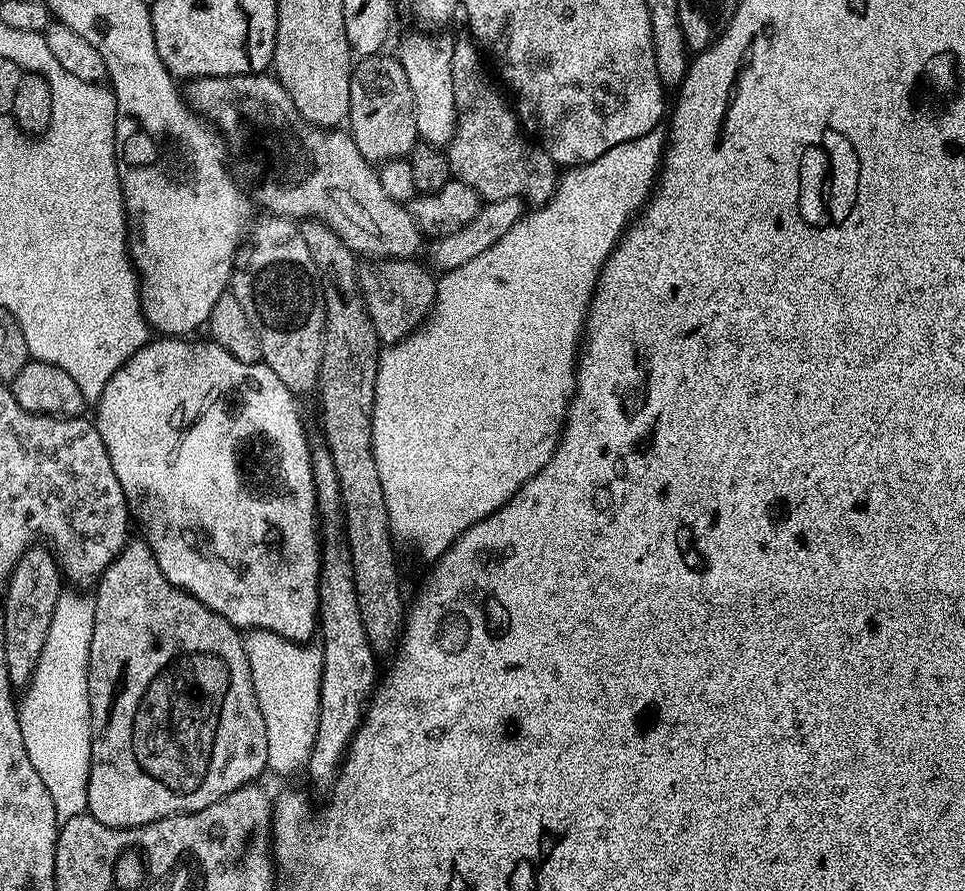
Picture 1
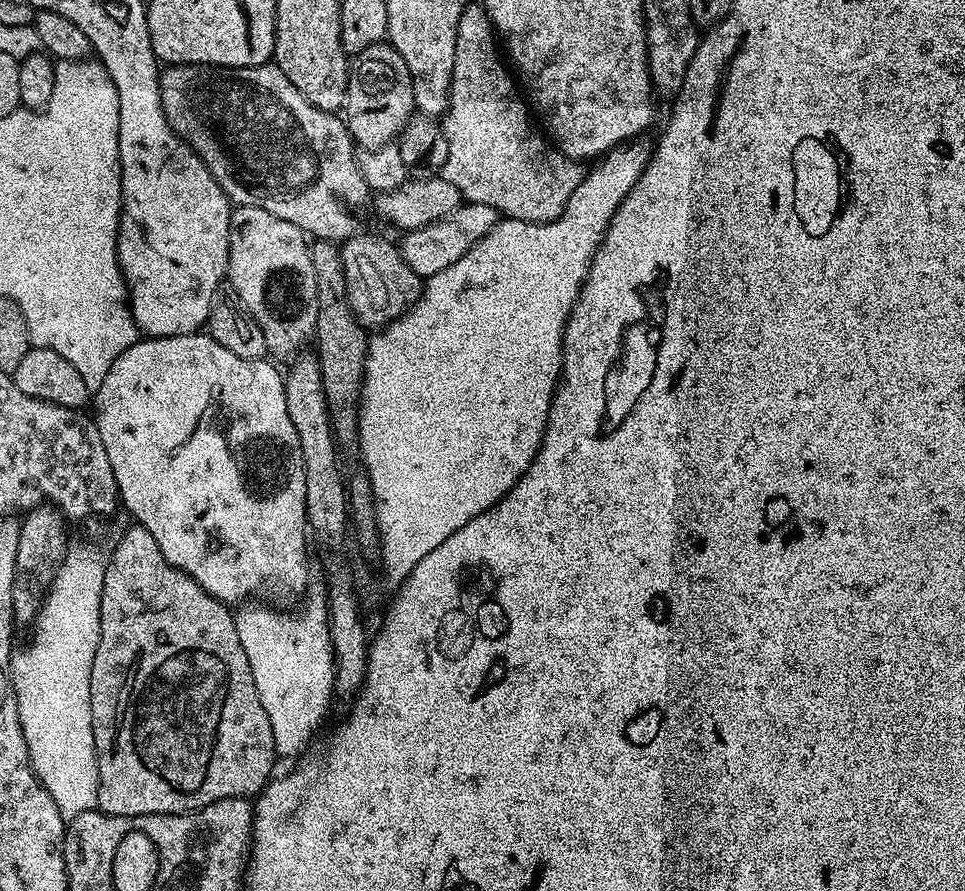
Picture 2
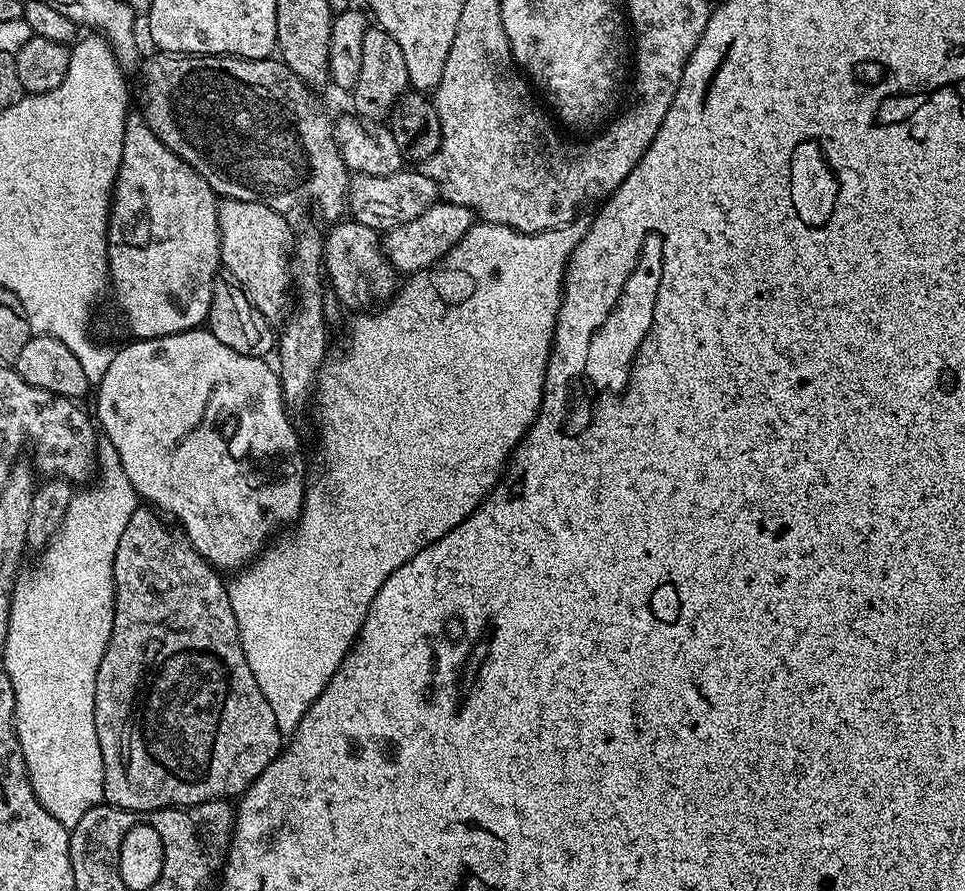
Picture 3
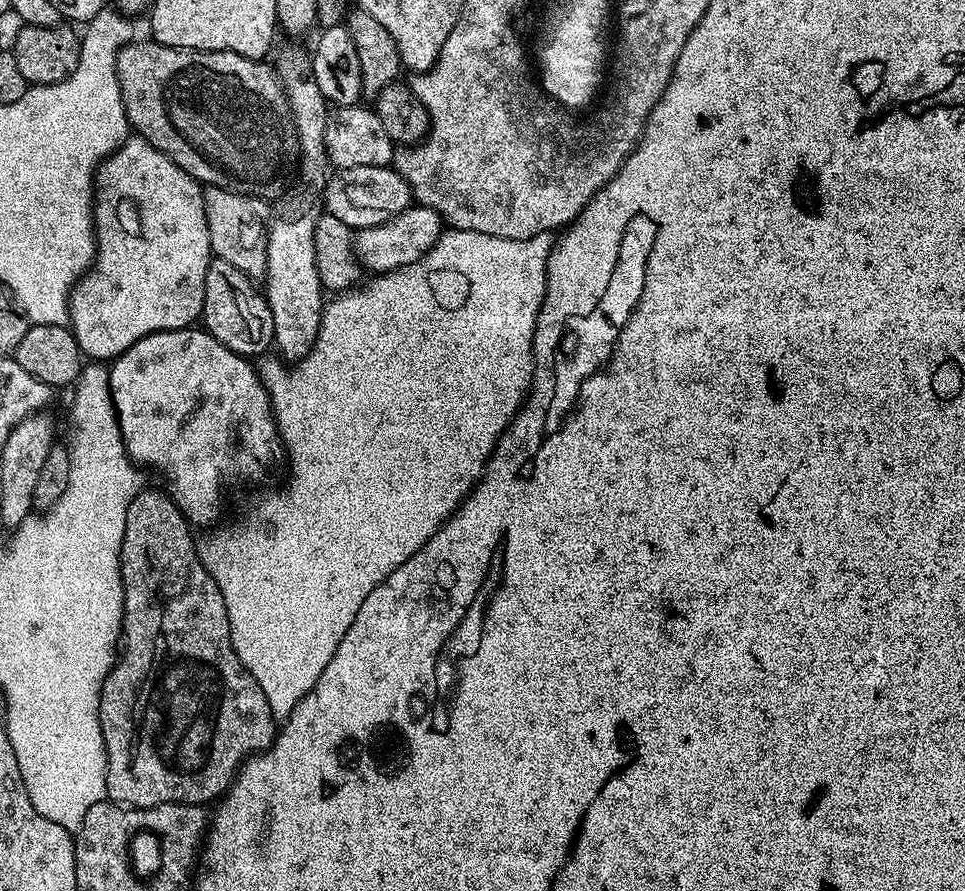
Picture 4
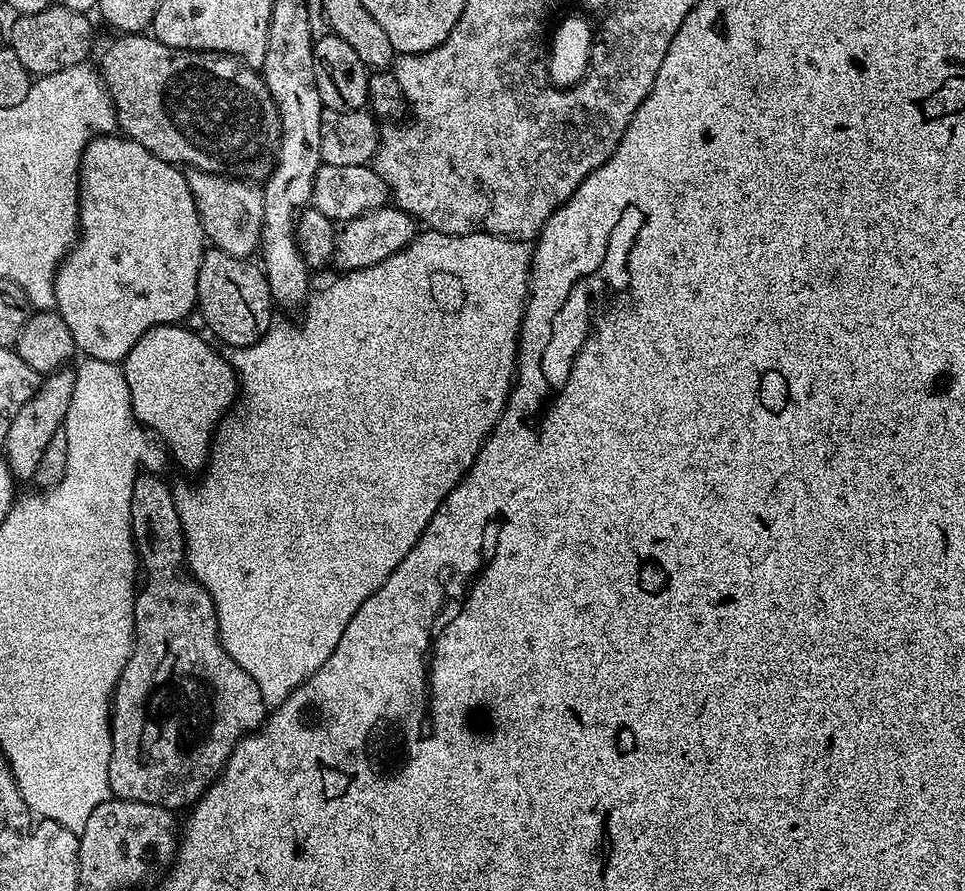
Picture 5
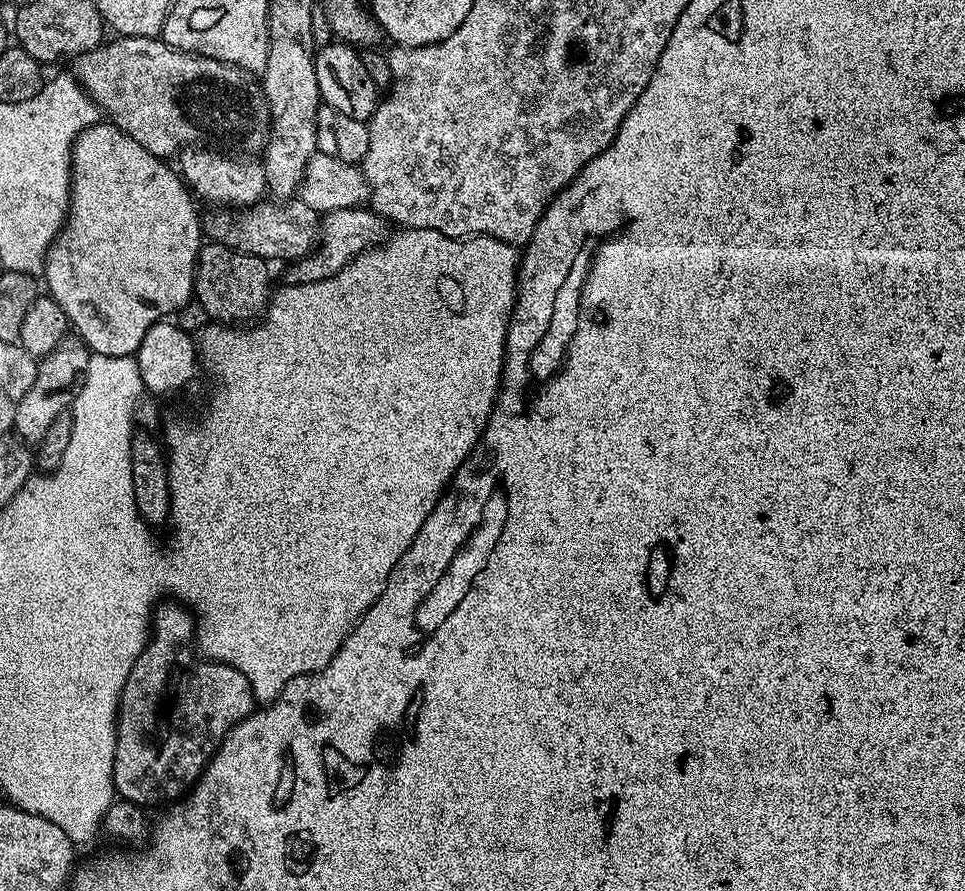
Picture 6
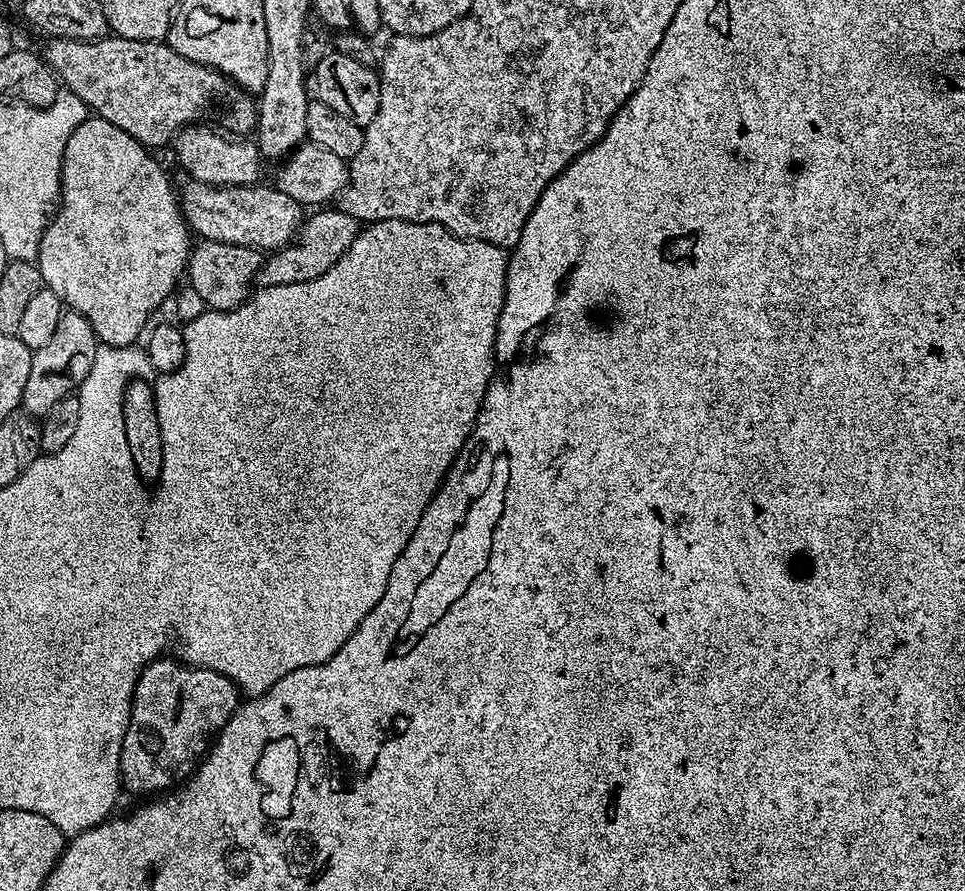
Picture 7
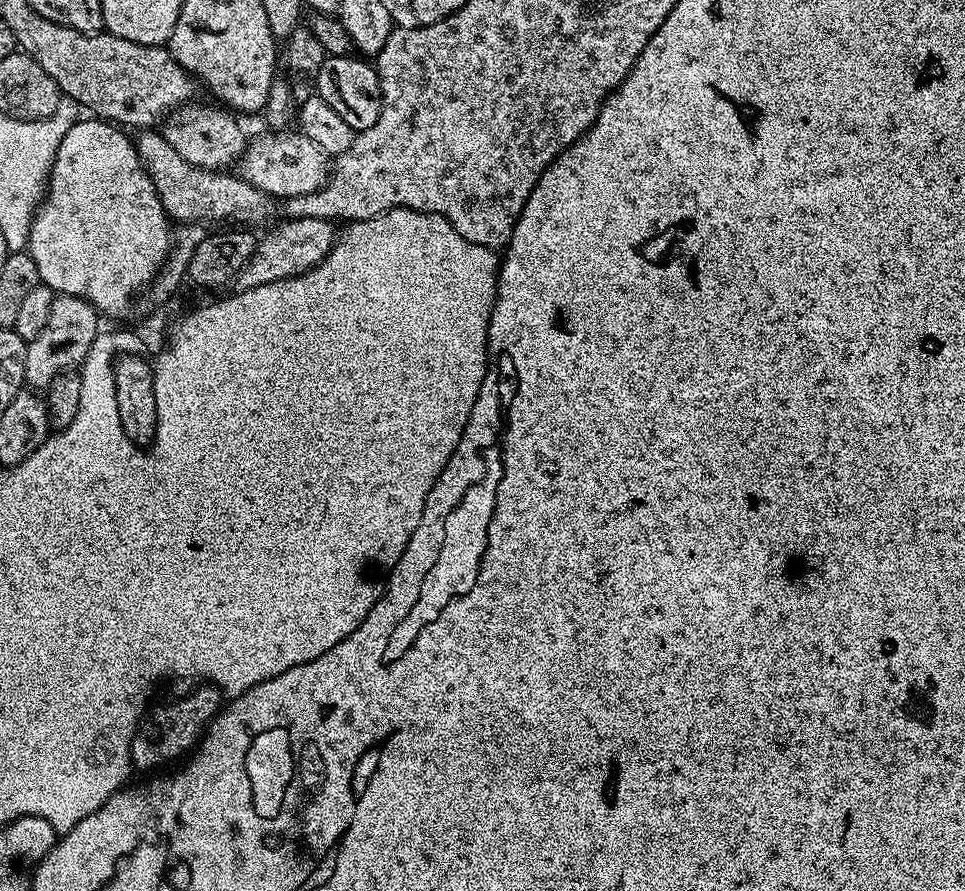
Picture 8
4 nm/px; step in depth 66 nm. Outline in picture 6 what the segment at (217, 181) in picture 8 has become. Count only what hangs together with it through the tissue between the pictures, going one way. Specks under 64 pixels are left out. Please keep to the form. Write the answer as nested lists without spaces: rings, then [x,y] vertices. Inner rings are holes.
[[[293,198],[287,203],[261,202],[252,205],[243,213],[241,220],[227,220],[224,216],[216,216],[212,225],[207,225],[208,232],[213,241],[225,244],[228,248],[236,248],[251,256],[259,256],[265,262],[272,260],[288,260],[295,262],[308,256],[316,250],[320,243],[321,213],[310,210],[306,202]]]

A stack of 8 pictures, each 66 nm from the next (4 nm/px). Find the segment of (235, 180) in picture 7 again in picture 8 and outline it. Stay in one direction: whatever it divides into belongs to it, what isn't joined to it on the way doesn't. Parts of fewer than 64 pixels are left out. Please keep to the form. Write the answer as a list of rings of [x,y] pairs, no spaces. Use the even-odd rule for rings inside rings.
[[[185,106],[179,109],[163,125],[162,134],[166,142],[170,142],[170,146],[174,146],[174,150],[178,150],[178,154],[182,154],[182,158],[186,158],[186,162],[190,162],[196,168],[204,168],[207,172],[231,169],[228,167],[235,160],[237,163],[246,152],[246,139],[244,140],[244,132],[240,129],[239,122],[235,120],[237,117],[223,107],[192,107]]]

